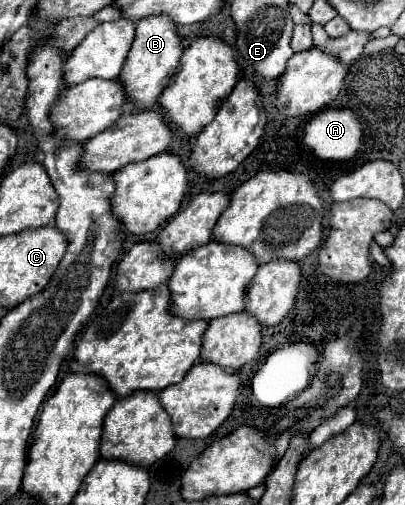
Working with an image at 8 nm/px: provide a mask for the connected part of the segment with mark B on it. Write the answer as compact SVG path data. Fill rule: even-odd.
M145 17L137 23L135 41L119 75L119 83L127 99L137 109L151 109L157 103L159 93L163 93L163 89L171 83L171 77L175 75L181 53L181 37L177 35L175 23L169 17Z

